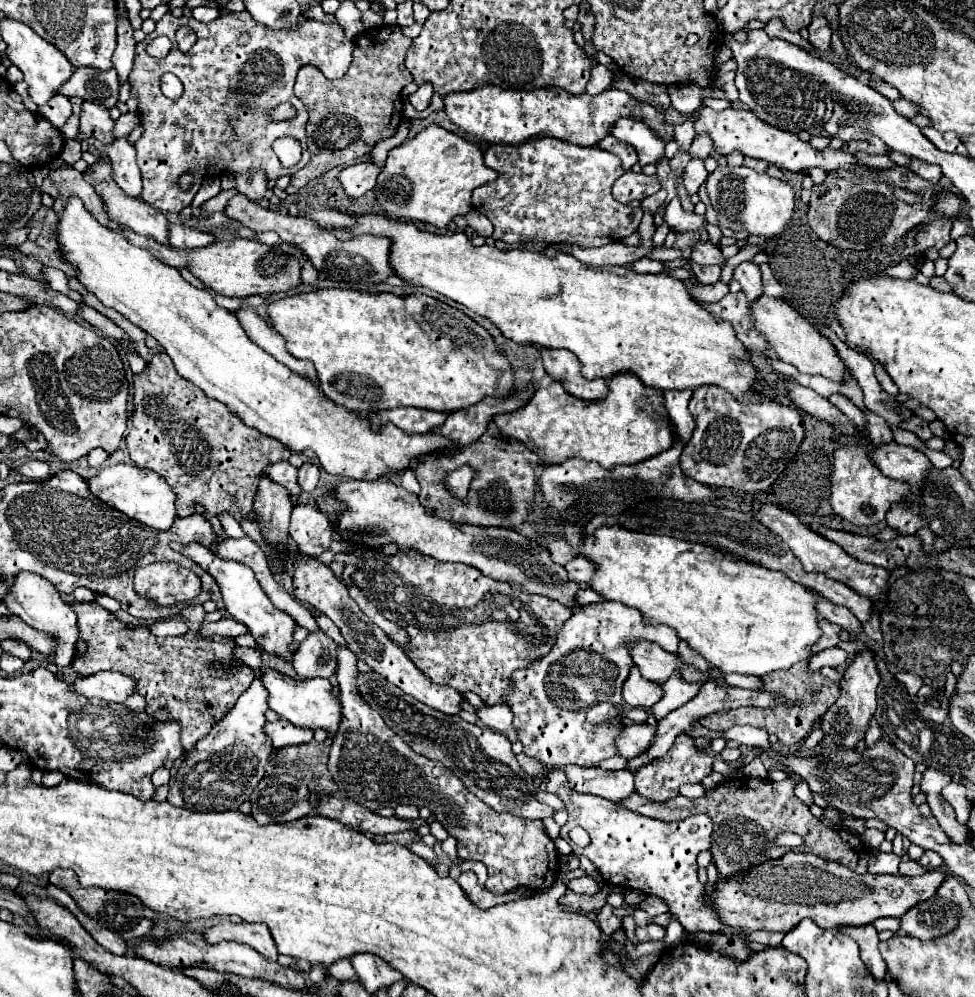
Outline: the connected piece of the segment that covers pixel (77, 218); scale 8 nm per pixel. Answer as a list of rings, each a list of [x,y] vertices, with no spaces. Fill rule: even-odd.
[[[76,196],[68,198],[64,212],[54,226],[54,240],[58,242],[60,258],[74,266],[78,282],[88,292],[92,292],[104,306],[114,308],[132,324],[142,328],[148,336],[156,338],[158,344],[172,358],[176,372],[184,380],[196,384],[208,398],[226,404],[228,410],[234,416],[238,416],[244,424],[256,428],[258,432],[270,438],[276,438],[292,452],[304,452],[306,448],[312,450],[318,456],[320,466],[328,474],[372,482],[390,472],[402,474],[412,460],[422,460],[430,454],[440,456],[446,452],[448,454],[460,452],[460,448],[456,448],[456,444],[452,444],[452,440],[444,436],[406,434],[400,428],[396,428],[392,422],[380,426],[378,430],[372,430],[368,414],[358,414],[336,404],[334,400],[326,400],[326,396],[316,386],[312,386],[312,380],[292,372],[288,366],[280,364],[274,356],[270,356],[258,344],[254,344],[248,338],[242,324],[238,322],[236,314],[228,312],[226,308],[220,308],[208,290],[194,288],[180,276],[176,268],[156,260],[152,252],[132,246],[120,228],[108,228],[96,222],[96,218],[84,208],[80,198]]]

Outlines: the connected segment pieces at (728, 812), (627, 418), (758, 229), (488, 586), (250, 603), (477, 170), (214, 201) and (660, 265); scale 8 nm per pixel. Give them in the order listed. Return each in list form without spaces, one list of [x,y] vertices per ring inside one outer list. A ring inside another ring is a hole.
[[[736,778],[722,782],[712,790],[706,790],[704,796],[696,800],[676,796],[670,802],[652,802],[634,792],[632,796],[628,796],[628,800],[624,800],[622,806],[642,816],[658,818],[664,822],[676,822],[680,818],[698,812],[708,814],[714,822],[714,842],[710,852],[720,876],[724,878],[748,870],[750,866],[756,866],[760,862],[780,858],[784,854],[784,848],[774,844],[778,832],[800,834],[804,838],[804,844],[798,848],[800,852],[840,862],[854,872],[866,872],[868,856],[862,846],[862,840],[848,830],[826,828],[816,816],[812,816],[808,806],[794,796],[794,784],[796,784],[794,778],[786,778],[782,782],[766,782],[760,778]]]
[[[632,374],[612,376],[608,388],[610,394],[606,400],[586,402],[568,396],[560,382],[550,382],[546,388],[538,388],[526,406],[516,412],[496,414],[492,422],[498,426],[502,438],[522,442],[544,464],[582,458],[612,470],[622,464],[638,464],[672,446],[672,434],[660,390],[646,388]]]
[[[718,166],[706,180],[708,198],[718,214],[718,226],[732,232],[746,230],[748,234],[758,236],[778,236],[788,226],[794,214],[794,192],[788,182],[770,178],[768,174],[758,174],[752,168],[740,166]]]
[[[348,548],[348,554],[366,558],[362,566],[364,572],[352,574],[352,580],[366,592],[368,600],[372,600],[372,604],[376,604],[388,620],[408,630],[410,642],[406,644],[404,652],[434,684],[446,684],[458,692],[472,690],[486,704],[504,702],[504,696],[510,688],[510,674],[516,668],[526,668],[534,660],[546,656],[546,652],[552,648],[552,642],[556,640],[556,632],[574,614],[572,608],[556,600],[520,592],[518,588],[502,584],[500,580],[492,580],[466,564],[440,562],[430,556],[422,556],[420,552],[406,552],[396,556],[380,556],[378,552],[380,550]],[[478,606],[484,606],[484,612],[478,612]]]
[[[196,542],[186,544],[186,546],[172,544],[172,550],[180,552],[186,558],[192,558],[200,568],[204,568],[216,580],[216,584],[220,586],[220,592],[222,592],[224,610],[234,620],[248,626],[248,632],[254,636],[254,640],[260,644],[262,650],[266,650],[270,654],[276,654],[276,656],[282,656],[288,662],[292,662],[294,654],[290,652],[290,644],[292,644],[292,632],[294,632],[296,622],[288,614],[276,610],[274,604],[270,604],[270,598],[264,594],[264,590],[256,582],[254,572],[244,568],[244,564],[236,564],[236,562],[230,562],[230,560],[220,560],[218,556],[214,556],[214,552],[210,552],[206,546],[196,544]]]
[[[430,124],[416,138],[388,152],[374,192],[390,218],[420,220],[436,228],[446,228],[454,216],[464,216],[472,210],[472,190],[496,180],[496,176],[494,170],[484,166],[484,156],[476,142],[468,142],[458,134]]]
[[[235,188],[221,191],[217,196],[211,198],[203,205],[201,205],[200,208],[202,211],[206,211],[209,214],[221,211],[226,207],[226,204],[229,202],[229,200],[237,193],[238,192]]]
[[[642,258],[640,262],[634,262],[632,268],[636,272],[642,272],[642,274],[658,274],[658,272],[666,270],[664,262],[658,262],[658,260],[652,260],[652,258]]]

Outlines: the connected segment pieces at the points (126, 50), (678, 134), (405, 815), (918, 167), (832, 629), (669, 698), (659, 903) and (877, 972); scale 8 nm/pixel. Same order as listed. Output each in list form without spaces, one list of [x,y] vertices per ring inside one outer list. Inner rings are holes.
[[[118,6],[118,46],[114,50],[114,56],[112,56],[112,64],[114,68],[118,70],[118,76],[120,76],[120,82],[126,82],[128,80],[128,74],[134,66],[134,38],[132,38],[132,26],[128,22],[128,12],[124,6]]]
[[[692,120],[680,124],[674,128],[674,140],[678,142],[678,148],[680,150],[688,150],[692,140],[694,140],[694,126],[692,126]]]
[[[400,804],[400,806],[396,806],[394,816],[402,818],[402,820],[416,820],[418,818],[418,808],[416,806],[408,806],[408,804]]]
[[[912,158],[912,164],[910,164],[910,170],[916,172],[920,178],[932,182],[932,184],[938,184],[938,180],[942,178],[942,172],[938,166],[932,166],[932,164],[926,164],[926,162],[920,162],[920,160],[914,160]]]
[[[820,618],[820,630],[822,630],[822,636],[816,642],[816,648],[812,650],[812,656],[818,654],[818,652],[822,652],[822,650],[826,650],[826,648],[834,648],[840,642],[840,636],[838,636],[840,626],[838,624],[832,624],[832,622]]]
[[[676,670],[664,684],[662,700],[650,708],[656,722],[660,722],[666,714],[678,710],[688,700],[692,700],[700,692],[700,688],[702,688],[702,682],[686,682],[680,678],[680,674]]]
[[[646,896],[644,902],[640,902],[640,908],[646,910],[650,916],[658,916],[658,914],[666,914],[668,906],[664,904],[664,900],[656,898],[656,896]]]
[[[866,924],[864,928],[842,928],[840,932],[846,932],[846,936],[854,938],[860,946],[860,958],[870,970],[870,974],[876,980],[882,980],[886,974],[886,964],[878,952],[878,932],[872,924]]]

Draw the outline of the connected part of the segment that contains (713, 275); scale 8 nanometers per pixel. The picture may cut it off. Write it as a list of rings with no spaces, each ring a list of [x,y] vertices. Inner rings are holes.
[[[692,264],[692,274],[696,276],[698,282],[710,284],[710,282],[720,280],[720,266],[700,266],[700,264]]]

